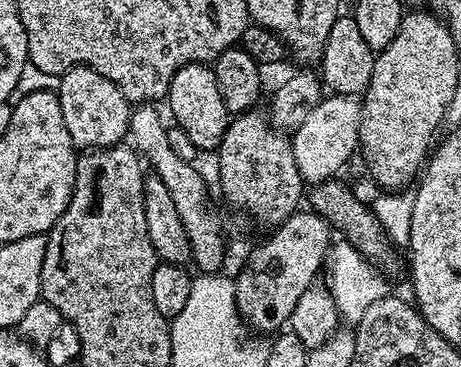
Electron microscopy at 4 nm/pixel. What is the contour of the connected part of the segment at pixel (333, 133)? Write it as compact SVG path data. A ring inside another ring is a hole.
M329 94L321 98L320 103L310 109L306 121L291 132L294 161L305 184L321 183L339 176L344 162L352 154L357 154L360 145L360 104L359 98L350 95Z

